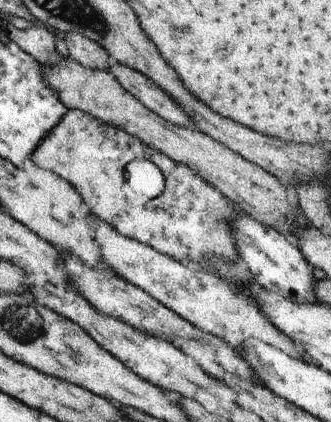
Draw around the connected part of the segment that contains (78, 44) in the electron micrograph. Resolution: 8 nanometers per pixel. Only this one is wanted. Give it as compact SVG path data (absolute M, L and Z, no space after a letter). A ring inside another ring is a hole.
M67 32L64 41L74 62L91 69L106 70L109 54L98 42L73 32Z

